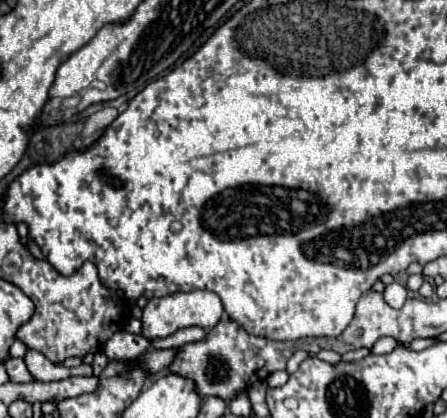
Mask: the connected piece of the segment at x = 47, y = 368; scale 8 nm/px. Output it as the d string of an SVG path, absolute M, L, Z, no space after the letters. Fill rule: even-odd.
M28 350L24 356L24 362L30 370L30 374L40 380L40 382L54 382L54 380L64 380L70 376L92 376L92 368L88 364L80 364L76 368L66 368L62 364L54 364L42 356L42 352Z

